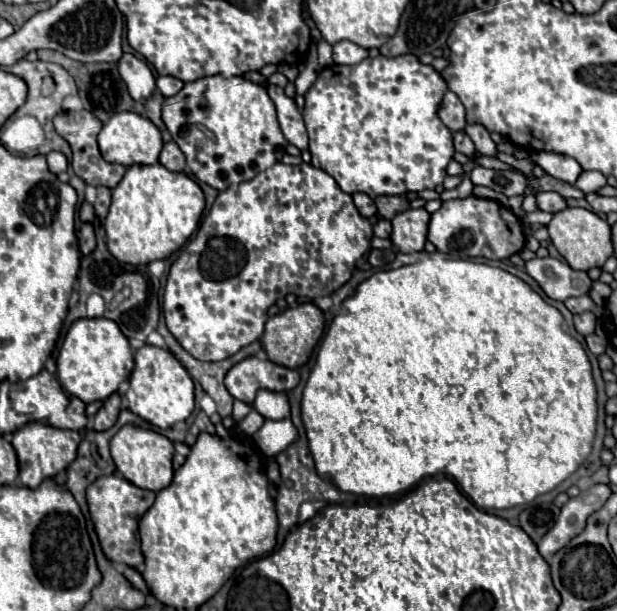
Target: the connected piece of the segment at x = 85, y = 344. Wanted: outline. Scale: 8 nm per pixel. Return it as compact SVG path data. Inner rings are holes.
M105 317L79 319L69 327L57 357L57 379L69 395L79 397L83 403L103 401L129 379L131 371L133 349L115 321Z

